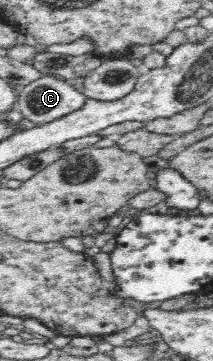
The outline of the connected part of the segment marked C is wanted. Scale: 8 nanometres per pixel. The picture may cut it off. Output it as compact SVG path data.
M43 76L20 87L17 94L17 110L37 126L57 121L85 102L84 94L77 92L70 82L53 76Z

